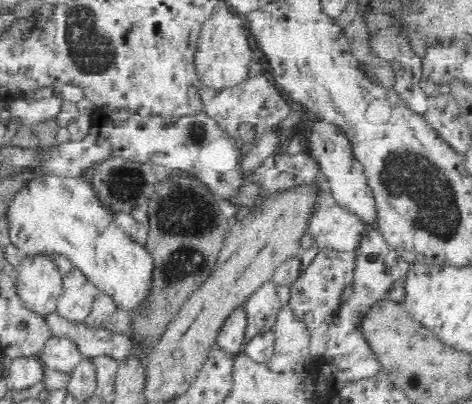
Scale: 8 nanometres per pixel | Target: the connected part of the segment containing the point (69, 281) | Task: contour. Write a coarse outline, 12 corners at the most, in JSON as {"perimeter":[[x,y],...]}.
{"perimeter":[[77,267],[62,270],[56,314],[84,323],[99,288]]}

